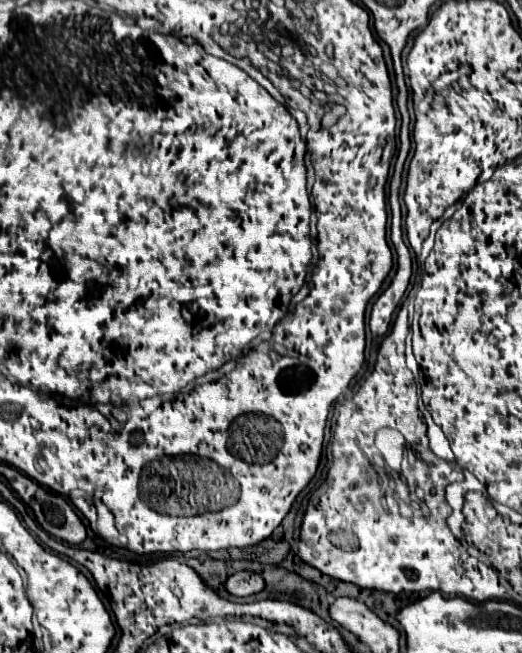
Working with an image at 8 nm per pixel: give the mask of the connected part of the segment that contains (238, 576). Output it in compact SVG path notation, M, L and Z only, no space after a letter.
M238 571L238 573L232 573L226 581L226 587L232 595L238 595L238 597L246 597L246 595L254 595L254 593L260 593L264 589L264 579L260 573L256 571Z

